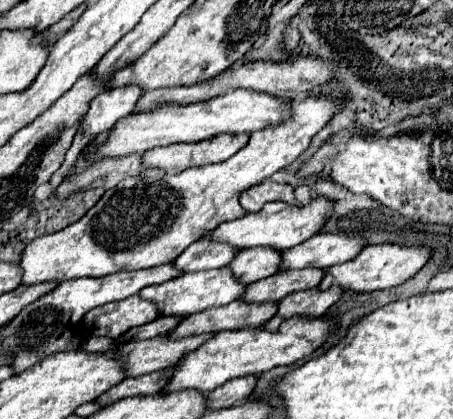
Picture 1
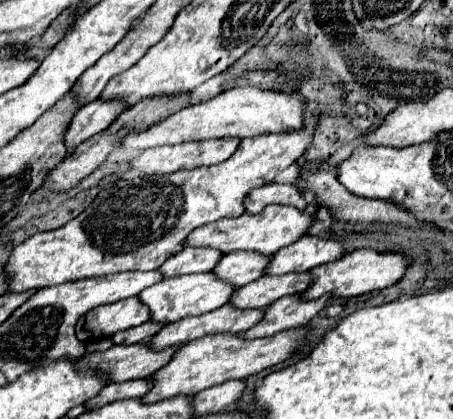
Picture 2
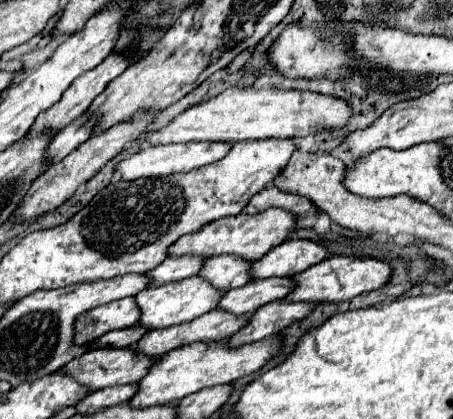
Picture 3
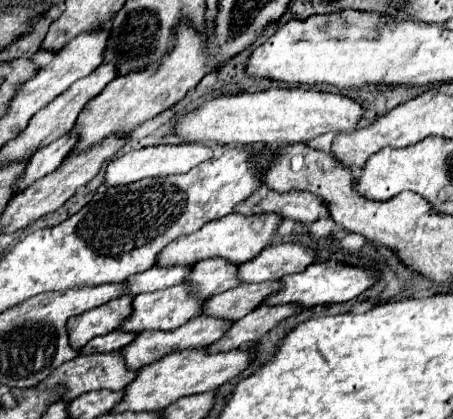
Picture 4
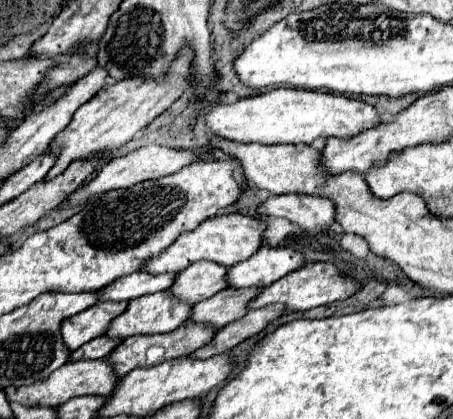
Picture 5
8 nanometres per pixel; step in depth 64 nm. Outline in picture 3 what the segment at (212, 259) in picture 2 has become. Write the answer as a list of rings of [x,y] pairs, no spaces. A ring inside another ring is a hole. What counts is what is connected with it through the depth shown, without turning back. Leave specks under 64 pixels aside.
[[[182,256],[182,258],[166,258],[162,264],[158,264],[156,268],[152,268],[146,276],[148,276],[148,286],[156,288],[160,284],[168,284],[168,282],[178,282],[190,276],[196,276],[200,272],[204,258],[198,256]]]

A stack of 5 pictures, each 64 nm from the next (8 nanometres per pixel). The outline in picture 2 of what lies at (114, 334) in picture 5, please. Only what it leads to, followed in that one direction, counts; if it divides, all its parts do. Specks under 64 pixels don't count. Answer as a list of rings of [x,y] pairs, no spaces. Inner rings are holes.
[[[206,272],[206,274],[190,274],[190,276],[162,280],[154,286],[142,290],[138,298],[142,300],[142,304],[148,306],[152,322],[172,324],[176,320],[200,316],[200,314],[206,314],[210,310],[224,306],[228,302],[228,298],[232,296],[232,292],[234,292],[232,284],[224,284],[222,280],[216,280],[216,276],[212,272]]]

